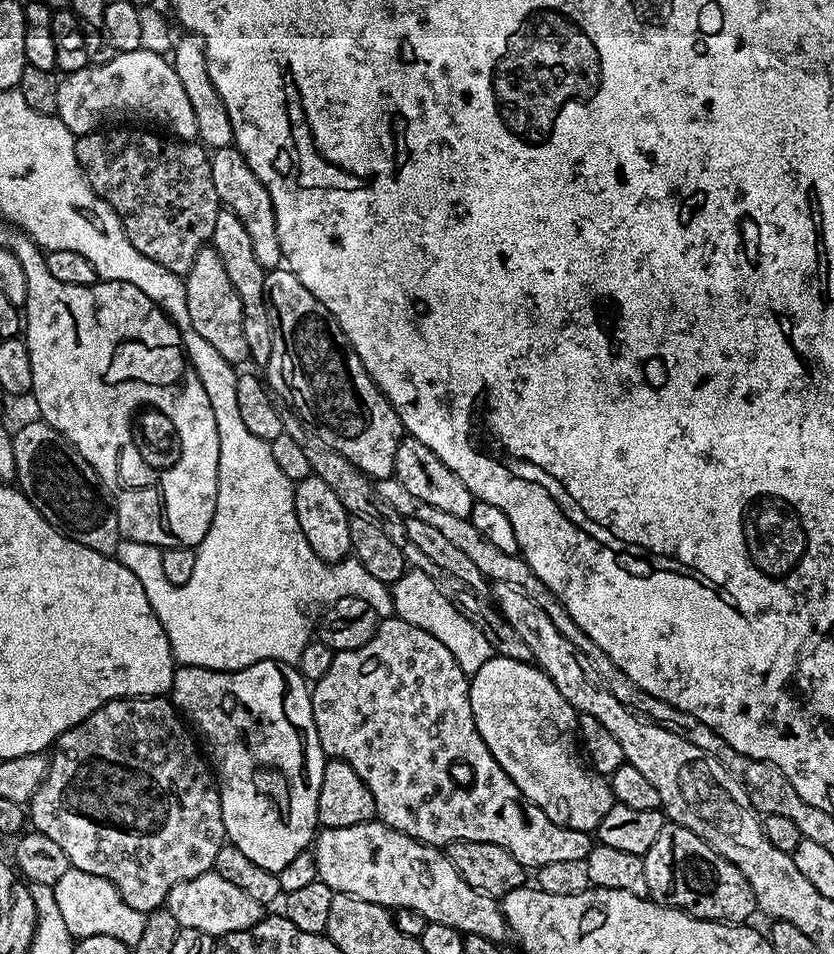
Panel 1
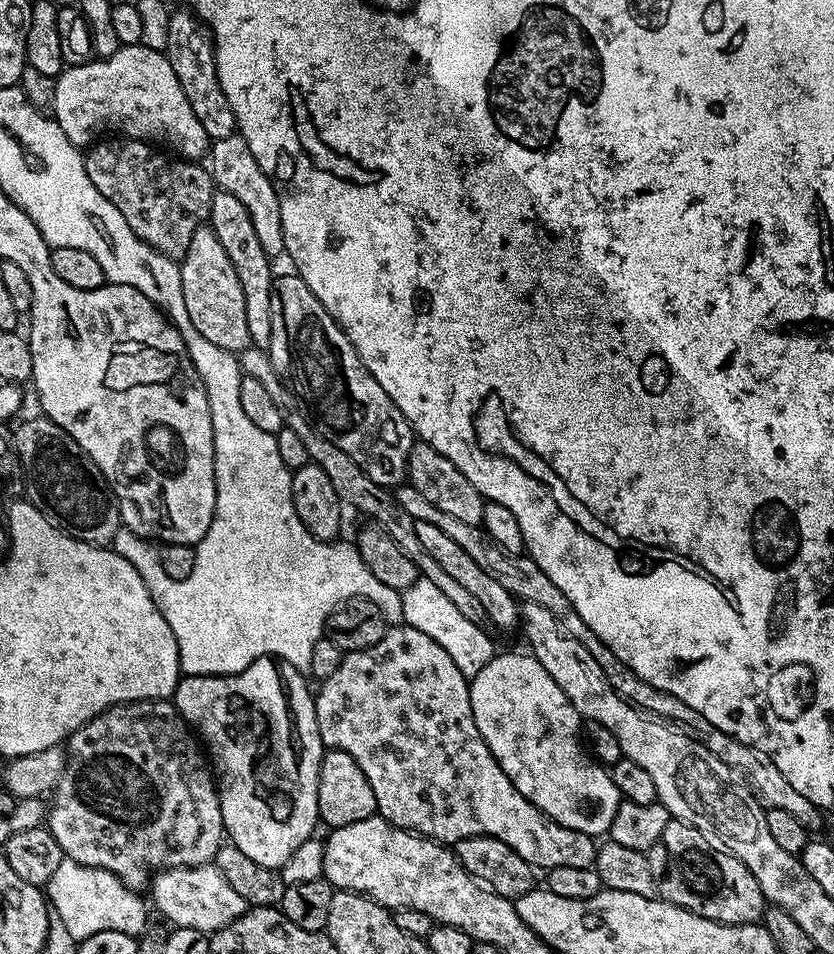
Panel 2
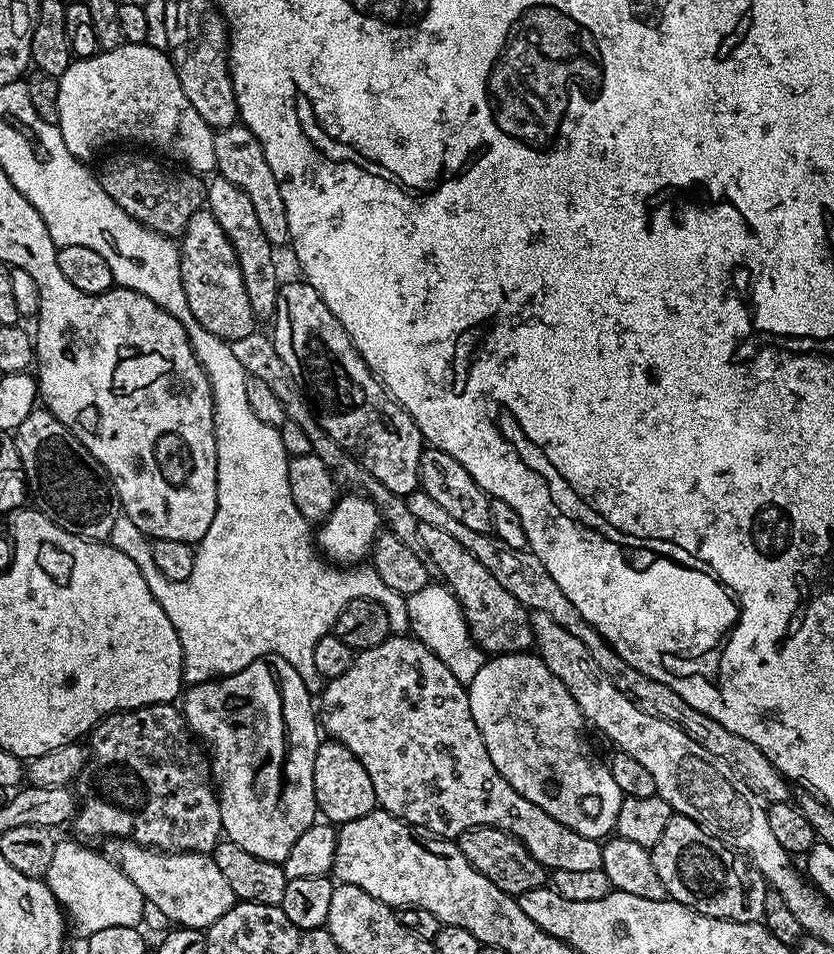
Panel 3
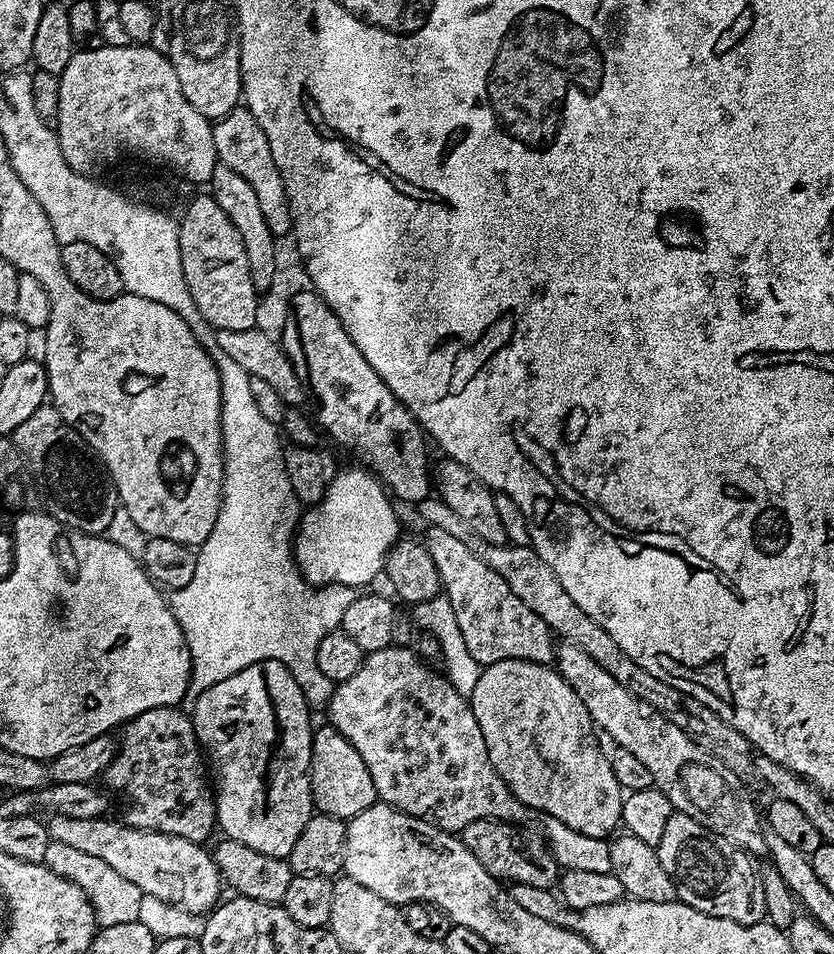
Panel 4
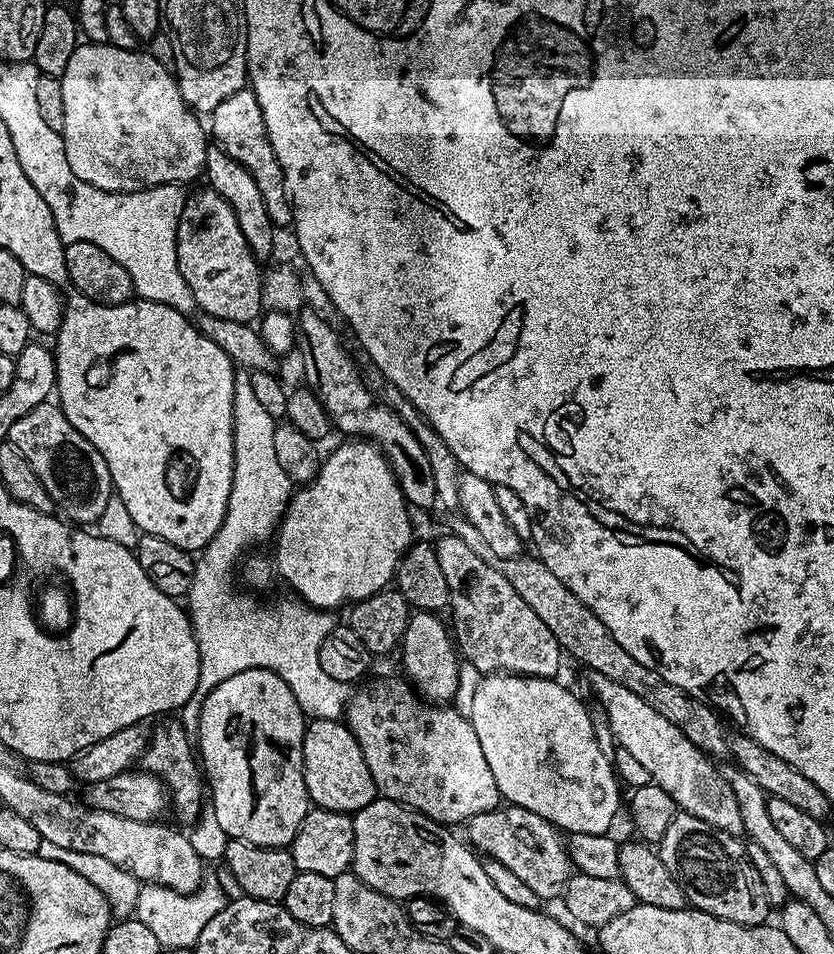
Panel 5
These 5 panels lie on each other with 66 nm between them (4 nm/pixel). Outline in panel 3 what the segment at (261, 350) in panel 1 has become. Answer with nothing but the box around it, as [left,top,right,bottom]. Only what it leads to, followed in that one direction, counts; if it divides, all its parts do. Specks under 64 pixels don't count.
[206,174,282,321]

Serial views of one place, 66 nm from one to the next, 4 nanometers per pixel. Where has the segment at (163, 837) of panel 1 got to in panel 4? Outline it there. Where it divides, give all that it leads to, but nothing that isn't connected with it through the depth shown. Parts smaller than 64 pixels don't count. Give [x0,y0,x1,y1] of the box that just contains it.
[102,706,218,842]

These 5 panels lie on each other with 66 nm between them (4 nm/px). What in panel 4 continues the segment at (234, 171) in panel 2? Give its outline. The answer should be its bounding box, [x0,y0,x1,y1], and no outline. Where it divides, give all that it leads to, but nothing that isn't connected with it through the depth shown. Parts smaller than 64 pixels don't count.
[212,106,292,238]

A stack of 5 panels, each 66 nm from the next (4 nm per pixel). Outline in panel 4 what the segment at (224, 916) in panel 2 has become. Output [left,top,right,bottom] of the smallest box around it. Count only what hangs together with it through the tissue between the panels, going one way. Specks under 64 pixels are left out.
[47,814,222,914]

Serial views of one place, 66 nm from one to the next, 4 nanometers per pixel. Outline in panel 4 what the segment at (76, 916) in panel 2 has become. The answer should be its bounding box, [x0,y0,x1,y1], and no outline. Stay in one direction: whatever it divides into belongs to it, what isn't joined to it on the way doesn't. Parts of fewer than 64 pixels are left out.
[43,840,144,928]

